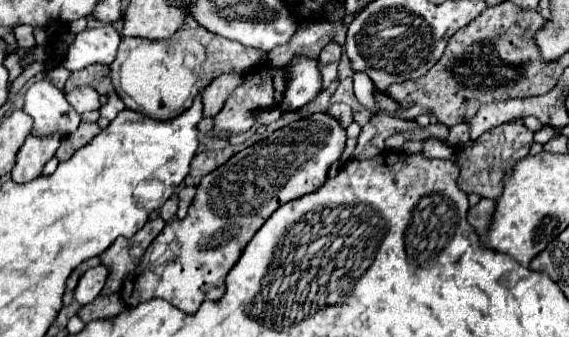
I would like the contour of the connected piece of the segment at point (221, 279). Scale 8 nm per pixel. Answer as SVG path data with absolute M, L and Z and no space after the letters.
M311 114L241 150L223 166L203 176L197 186L197 196L189 208L187 218L167 222L161 234L151 242L151 246L143 254L135 272L129 274L129 278L125 278L121 286L121 300L125 302L125 306L135 308L137 302L161 298L187 314L195 314L201 302L221 300L221 296L225 294L225 276L233 268L233 264L237 264L255 232L281 204L315 192L327 180L329 166L337 162L343 154L345 138L347 138L345 130L339 126L335 118L327 114Z

